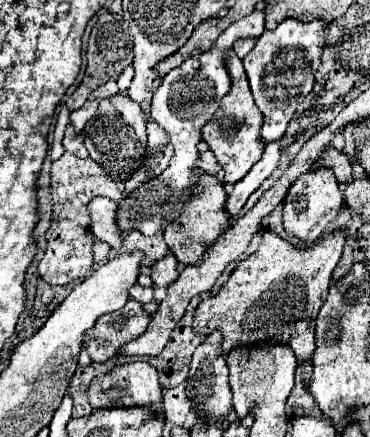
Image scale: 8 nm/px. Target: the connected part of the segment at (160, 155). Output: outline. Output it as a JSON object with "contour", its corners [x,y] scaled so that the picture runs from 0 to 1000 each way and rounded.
{"contour":[[[400,265],[400,348],[395,348],[395,366],[362,394],[362,403],[351,403],[351,412],[341,412],[341,444],[368,435],[384,416],[395,416],[395,412],[427,403],[432,394],[443,394],[459,375],[465,352],[470,348],[465,348],[465,330],[454,330],[454,311]]]}

